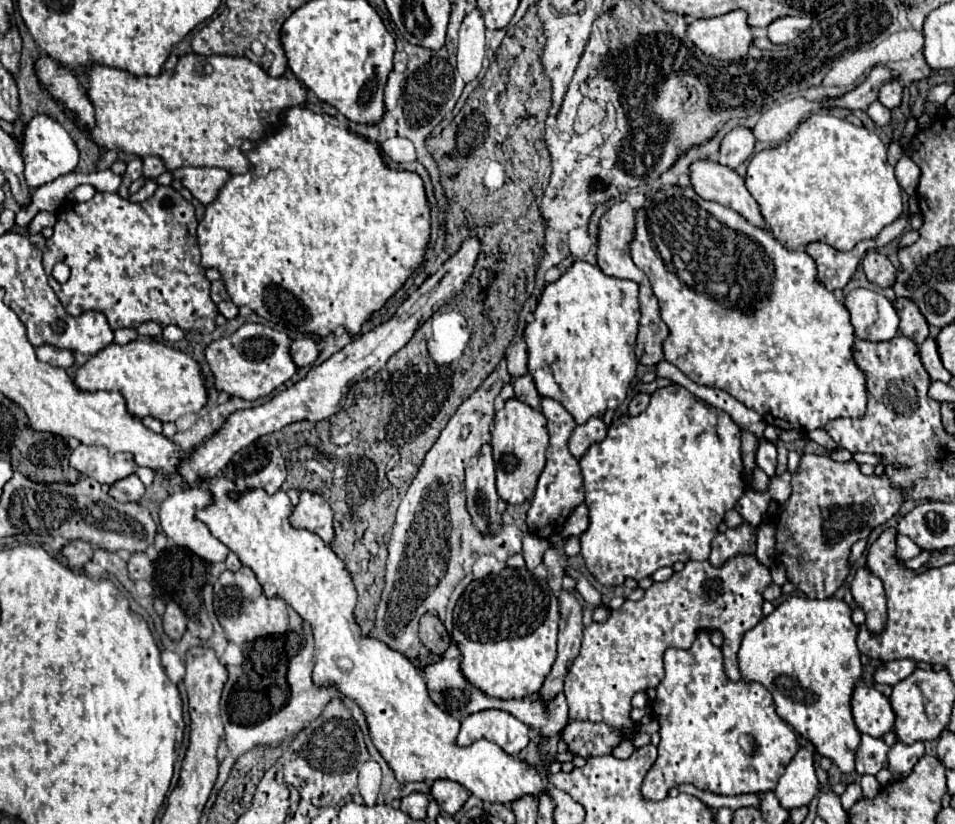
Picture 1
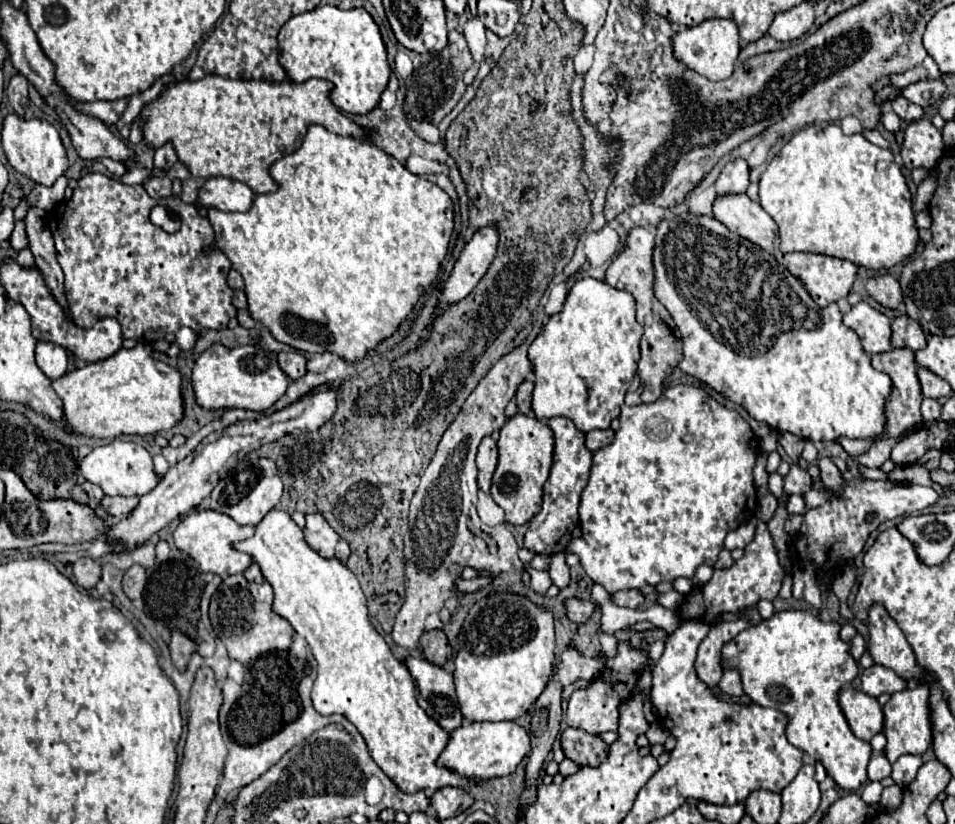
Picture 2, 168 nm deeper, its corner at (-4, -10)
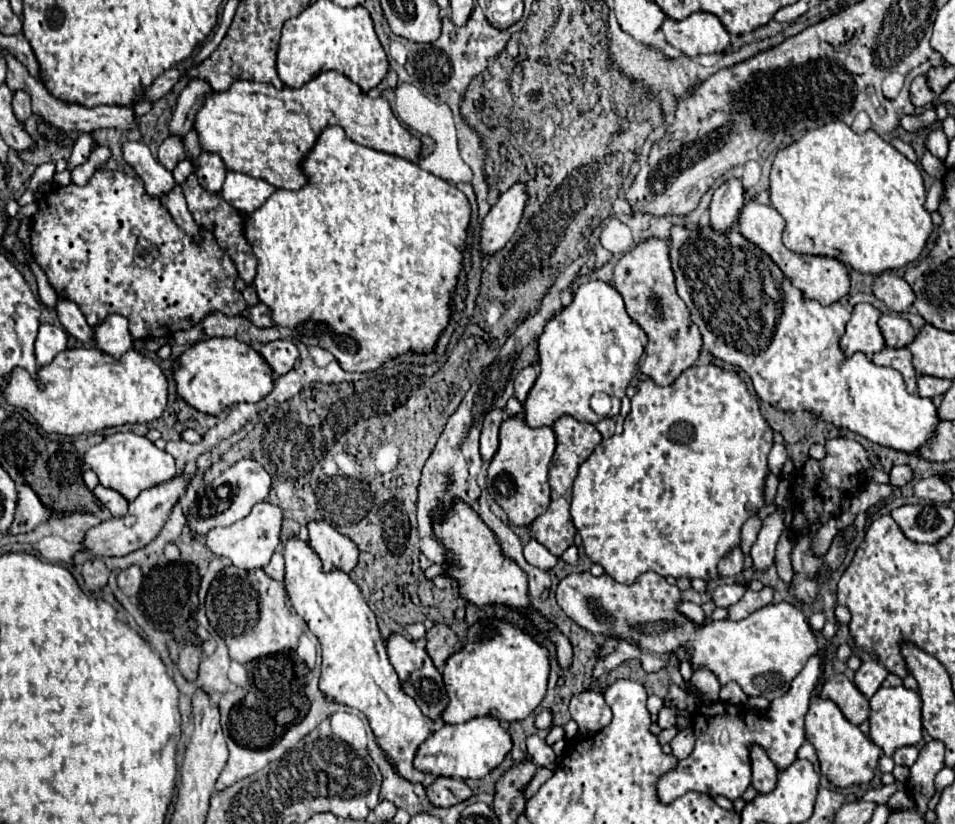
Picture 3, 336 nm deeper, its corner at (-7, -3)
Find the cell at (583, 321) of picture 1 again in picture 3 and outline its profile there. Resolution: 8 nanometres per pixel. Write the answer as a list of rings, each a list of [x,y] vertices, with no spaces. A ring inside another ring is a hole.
[[[601,280],[581,284],[573,302],[559,316],[549,320],[539,338],[541,372],[523,404],[525,422],[531,428],[553,426],[557,418],[569,414],[579,422],[597,424],[601,422],[601,416],[589,406],[589,398],[597,390],[609,390],[613,400],[609,416],[619,414],[621,398],[637,372],[645,342],[645,332],[629,318],[623,298],[615,288]]]

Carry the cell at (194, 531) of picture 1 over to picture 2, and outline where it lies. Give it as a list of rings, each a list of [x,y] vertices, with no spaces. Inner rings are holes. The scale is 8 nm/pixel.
[[[196,509],[194,513],[188,513],[182,517],[174,531],[174,543],[180,551],[188,553],[202,571],[214,573],[214,575],[236,575],[244,573],[246,567],[252,563],[252,557],[246,553],[238,553],[232,543],[248,539],[254,533],[254,527],[242,527],[230,515],[222,515],[220,511],[210,511],[210,509]]]

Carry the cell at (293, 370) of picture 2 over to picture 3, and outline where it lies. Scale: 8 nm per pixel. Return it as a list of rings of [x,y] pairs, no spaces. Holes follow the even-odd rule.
[[[275,340],[275,342],[263,344],[261,356],[265,356],[265,362],[273,368],[277,376],[287,374],[299,360],[299,352],[291,340]]]

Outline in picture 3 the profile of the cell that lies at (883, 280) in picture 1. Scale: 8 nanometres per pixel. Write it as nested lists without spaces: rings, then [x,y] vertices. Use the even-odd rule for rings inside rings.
[[[883,272],[873,282],[873,294],[893,312],[907,312],[915,302],[911,286],[893,272]]]

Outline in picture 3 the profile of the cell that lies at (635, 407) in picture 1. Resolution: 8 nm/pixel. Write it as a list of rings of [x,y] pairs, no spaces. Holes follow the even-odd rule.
[[[649,238],[633,252],[627,252],[615,266],[615,288],[623,296],[627,314],[647,334],[647,356],[641,364],[641,372],[647,374],[655,384],[669,386],[683,370],[693,366],[699,358],[701,332],[689,320],[689,308],[685,308],[685,302],[677,296],[667,242]]]

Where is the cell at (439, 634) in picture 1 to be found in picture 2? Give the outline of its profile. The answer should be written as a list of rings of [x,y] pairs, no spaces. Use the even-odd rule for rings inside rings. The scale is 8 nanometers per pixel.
[[[434,629],[434,631],[426,631],[422,637],[420,637],[420,645],[422,645],[422,651],[424,651],[424,657],[434,663],[434,665],[440,665],[444,667],[446,661],[450,659],[452,655],[452,647],[444,635],[442,629]]]

